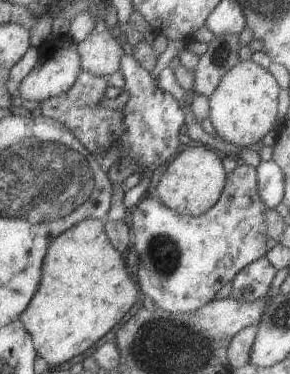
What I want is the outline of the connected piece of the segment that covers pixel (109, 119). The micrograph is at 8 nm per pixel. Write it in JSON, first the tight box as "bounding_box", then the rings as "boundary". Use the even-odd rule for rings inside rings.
{"bounding_box":[42,71,124,157],"boundary":[[[84,71],[78,76],[77,84],[70,91],[42,102],[42,115],[61,121],[92,152],[100,152],[103,157],[107,149],[114,145],[124,133],[123,109],[109,110],[101,105],[110,88],[108,78]]]}

